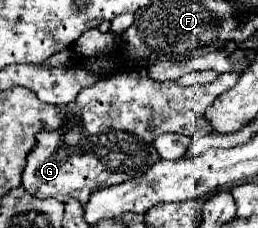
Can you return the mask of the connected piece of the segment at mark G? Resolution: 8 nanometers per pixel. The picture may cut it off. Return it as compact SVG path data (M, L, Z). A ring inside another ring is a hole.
M137 67L137 69L129 69L121 75L113 75L111 79L103 79L103 81L95 83L93 87L87 87L85 91L79 93L79 97L73 103L63 107L67 111L69 119L65 119L65 123L59 127L59 131L39 133L39 137L37 137L39 143L27 157L27 165L23 171L23 187L39 199L55 197L57 201L65 203L67 199L73 197L81 203L87 203L87 199L95 191L95 181L97 181L97 189L103 189L103 187L111 187L111 185L117 185L127 179L135 179L135 177L143 175L159 159L159 153L153 147L153 139L161 133L183 133L193 139L207 135L209 125L203 121L205 109L223 91L231 89L237 83L237 79L239 79L239 73L221 73L213 83L193 85L193 87L183 89L169 81L165 81L165 83L153 81L145 69Z

